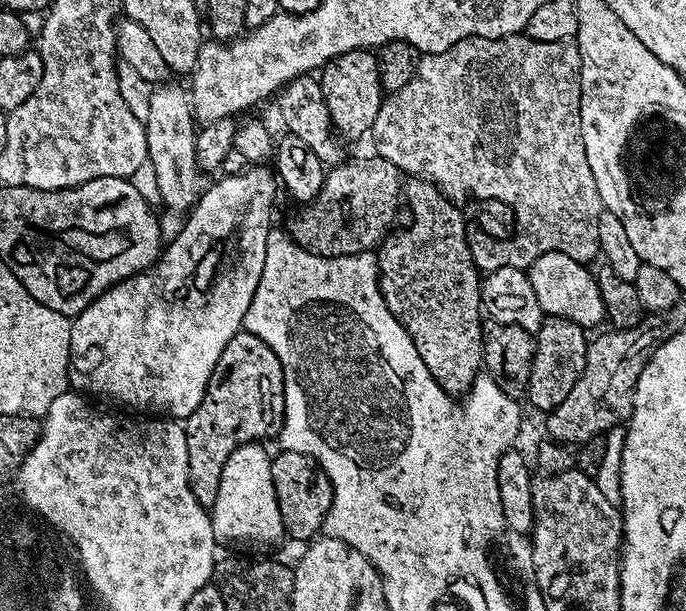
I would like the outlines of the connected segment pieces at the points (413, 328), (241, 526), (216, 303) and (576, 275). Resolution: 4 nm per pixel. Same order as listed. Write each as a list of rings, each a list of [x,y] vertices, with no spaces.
[[[423,178],[409,179],[403,185],[402,196],[406,208],[412,211],[412,221],[401,232],[385,236],[378,249],[380,293],[390,314],[410,334],[414,350],[426,362],[434,382],[456,398],[471,389],[484,363],[485,325],[480,324],[482,273],[472,263],[461,209]]]
[[[258,442],[241,444],[230,454],[219,482],[218,495],[210,509],[211,530],[219,547],[234,546],[242,552],[264,550],[285,541],[281,511],[274,494],[272,461]]]
[[[248,166],[244,171],[234,174],[233,176],[221,175],[220,181],[217,184],[212,184],[208,189],[199,193],[198,199],[192,205],[190,213],[187,215],[186,221],[181,226],[181,233],[178,234],[173,241],[166,244],[166,247],[161,251],[159,260],[147,268],[145,272],[139,272],[137,276],[132,276],[128,280],[122,281],[120,284],[114,285],[113,288],[108,288],[103,294],[94,302],[90,302],[90,306],[86,306],[86,310],[82,310],[72,320],[72,329],[70,330],[70,358],[68,359],[68,383],[77,393],[87,394],[89,397],[101,396],[104,400],[113,400],[116,404],[129,404],[132,408],[145,408],[145,413],[148,414],[163,414],[165,417],[171,418],[177,422],[187,421],[190,414],[194,414],[194,410],[198,410],[198,402],[202,402],[202,398],[206,394],[206,386],[210,382],[210,374],[214,370],[214,366],[218,366],[218,358],[222,358],[222,350],[226,350],[226,342],[230,342],[230,338],[234,338],[234,334],[238,334],[244,326],[244,319],[246,318],[246,310],[250,310],[250,302],[254,298],[254,290],[258,290],[258,282],[262,278],[262,270],[266,266],[266,246],[268,245],[268,234],[273,231],[274,224],[272,224],[272,203],[276,200],[276,188],[278,192],[278,182],[274,177],[274,172],[268,166]]]
[[[547,252],[539,256],[527,273],[543,312],[566,318],[585,330],[591,330],[595,324],[603,325],[606,319],[602,295],[599,294],[595,275],[588,270],[585,265],[561,252]]]

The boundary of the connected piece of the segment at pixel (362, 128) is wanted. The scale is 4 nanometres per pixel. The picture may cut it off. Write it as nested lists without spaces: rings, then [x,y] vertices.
[[[359,48],[346,54],[338,54],[338,58],[324,65],[318,79],[324,91],[324,101],[332,119],[332,127],[337,133],[348,142],[359,136],[367,137],[371,133],[374,118],[378,118],[382,99],[375,51]]]

